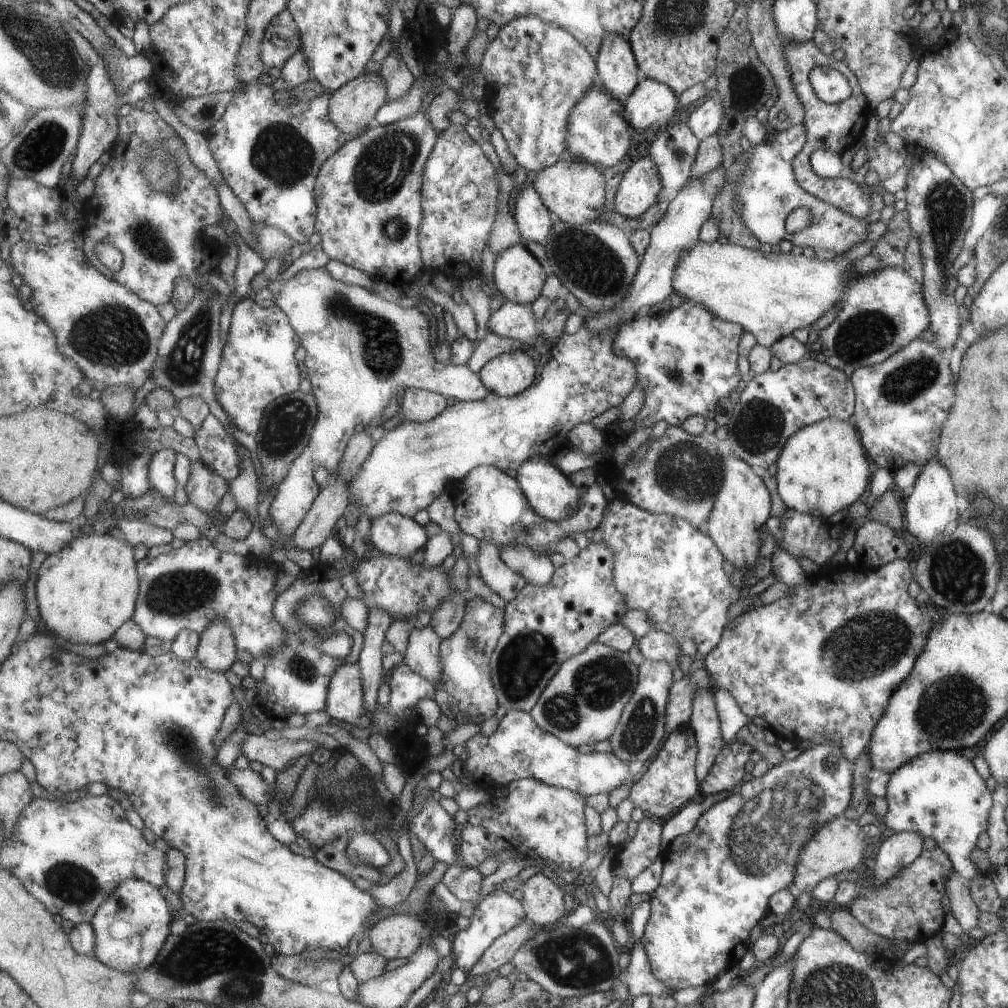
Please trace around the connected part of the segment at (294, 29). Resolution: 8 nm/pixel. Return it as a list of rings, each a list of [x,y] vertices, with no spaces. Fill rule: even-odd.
[[[285,9],[281,14],[278,14],[273,19],[273,22],[268,25],[261,48],[262,59],[265,61],[267,69],[272,66],[282,68],[289,58],[302,48],[300,26],[297,24],[296,18],[289,9]]]

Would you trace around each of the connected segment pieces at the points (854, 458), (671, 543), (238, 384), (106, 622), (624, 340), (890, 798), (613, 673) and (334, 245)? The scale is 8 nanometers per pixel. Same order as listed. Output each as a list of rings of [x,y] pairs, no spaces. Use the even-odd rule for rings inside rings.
[[[827,417],[802,426],[785,441],[777,457],[776,490],[787,509],[828,517],[843,510],[865,492],[869,462],[848,421]]]
[[[615,498],[611,502],[611,507],[608,514],[603,519],[601,526],[599,526],[603,534],[603,540],[606,542],[606,545],[613,547],[613,550],[616,552],[615,560],[616,565],[614,566],[614,583],[616,587],[621,591],[621,594],[625,595],[626,603],[631,609],[639,609],[647,611],[650,614],[650,617],[653,619],[654,625],[652,630],[656,631],[665,631],[669,634],[672,634],[680,642],[684,641],[686,638],[693,638],[696,640],[698,646],[698,652],[707,656],[714,646],[720,641],[721,633],[723,632],[724,626],[727,624],[727,607],[737,600],[737,591],[741,588],[733,588],[729,583],[729,576],[723,572],[724,555],[720,553],[720,550],[717,550],[716,543],[709,538],[709,535],[706,536],[705,533],[699,531],[694,527],[691,522],[681,517],[675,517],[670,514],[659,514],[652,513],[648,510],[638,507],[636,504],[630,503],[629,501],[624,501],[623,499]]]
[[[251,297],[235,304],[215,392],[236,428],[255,436],[260,432],[265,409],[280,396],[297,391],[301,382],[297,361],[302,347],[300,334],[279,305],[265,308]]]
[[[98,530],[94,535],[73,539],[58,553],[49,555],[38,568],[37,602],[41,620],[53,636],[75,644],[99,644],[114,640],[115,633],[136,613],[140,596],[138,561],[135,548],[119,532]]]
[[[684,301],[682,305],[670,309],[659,318],[649,317],[643,312],[634,321],[625,323],[616,334],[614,351],[620,357],[631,359],[636,364],[640,388],[645,394],[644,405],[634,417],[631,432],[655,426],[661,420],[669,426],[682,426],[693,415],[704,416],[707,420],[713,419],[717,400],[727,396],[741,378],[737,370],[737,342],[741,336],[741,327],[712,315],[706,306],[693,301]]]
[[[930,750],[904,762],[886,782],[887,812],[880,819],[891,832],[911,831],[932,838],[951,861],[952,868],[965,882],[979,874],[970,854],[977,837],[989,826],[992,792],[971,764],[958,751]]]
[[[595,641],[561,665],[530,713],[543,730],[557,735],[568,745],[575,748],[581,744],[594,746],[616,732],[625,705],[639,681],[640,665],[635,664],[627,652]]]
[[[428,111],[419,112],[388,125],[369,126],[324,162],[316,180],[316,232],[321,235],[320,246],[329,259],[352,265],[372,280],[387,281],[403,290],[411,286],[417,274],[426,271],[420,245],[420,226],[424,221],[422,189],[424,170],[436,148],[438,133]]]

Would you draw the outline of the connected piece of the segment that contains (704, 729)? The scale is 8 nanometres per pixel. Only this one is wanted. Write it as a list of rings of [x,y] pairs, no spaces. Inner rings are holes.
[[[708,689],[696,690],[689,726],[696,734],[700,748],[696,773],[702,783],[713,766],[715,756],[724,745],[715,701]]]

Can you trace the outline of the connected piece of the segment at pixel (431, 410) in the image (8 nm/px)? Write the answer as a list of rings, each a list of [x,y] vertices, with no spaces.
[[[413,387],[404,392],[401,412],[404,419],[425,422],[447,408],[447,397],[430,389]]]

